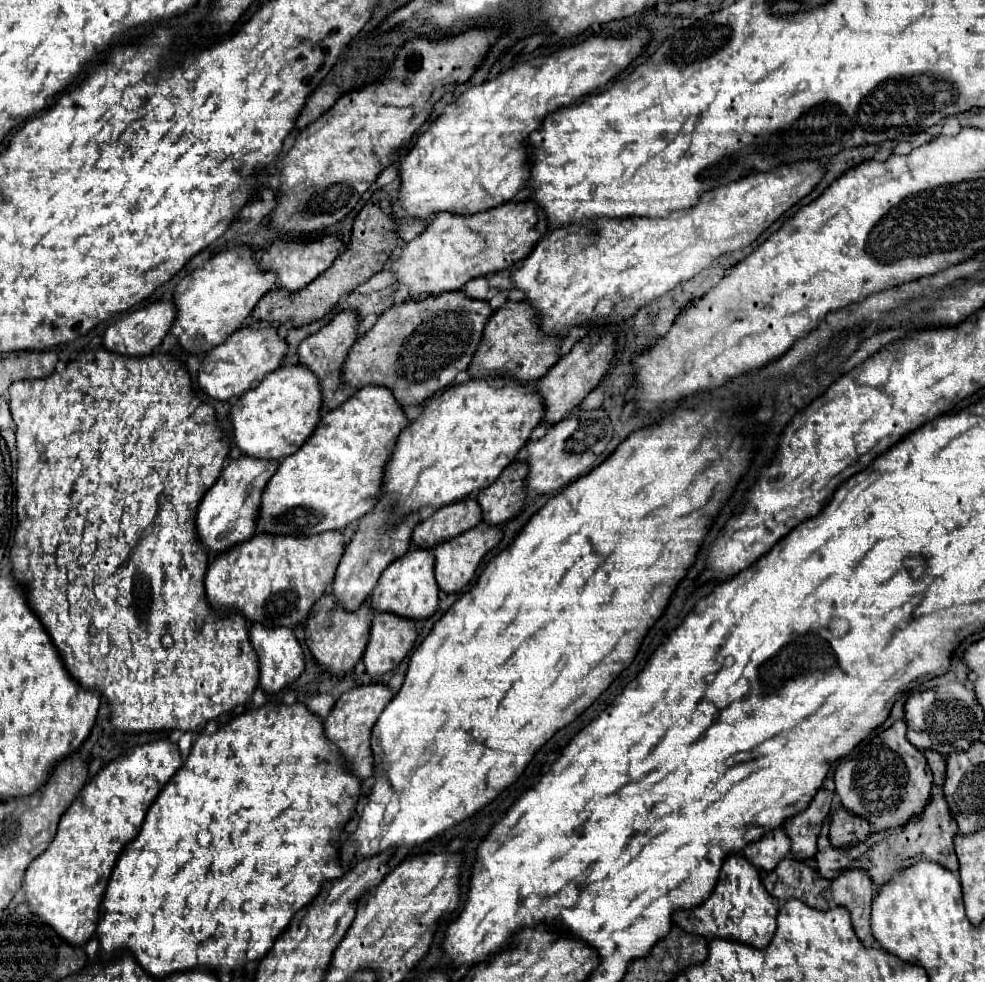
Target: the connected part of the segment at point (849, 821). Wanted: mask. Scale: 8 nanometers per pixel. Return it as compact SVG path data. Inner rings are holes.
M844 807L832 813L832 819L830 819L832 845L842 847L842 845L850 845L856 841L864 841L868 833L870 833L870 823L864 821L864 817L858 817Z

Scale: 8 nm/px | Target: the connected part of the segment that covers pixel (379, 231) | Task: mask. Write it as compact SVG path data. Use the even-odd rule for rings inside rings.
M370 199L354 219L348 249L336 257L330 269L326 269L326 273L318 275L306 289L298 293L286 293L286 291L266 293L252 311L252 317L256 321L266 319L266 323L280 323L280 325L290 323L292 327L314 323L316 319L322 319L326 313L330 313L334 305L340 301L340 297L352 293L358 285L366 283L372 275L376 275L390 259L394 247L396 247L396 223L390 217L390 199L388 199L388 211L380 201Z

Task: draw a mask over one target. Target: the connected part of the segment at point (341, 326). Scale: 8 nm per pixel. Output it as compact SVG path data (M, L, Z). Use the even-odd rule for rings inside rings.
M342 311L338 313L328 325L324 325L318 333L306 337L300 345L298 345L298 359L300 359L300 365L308 367L320 381L320 391L322 391L322 407L324 409L334 409L338 407L340 403L344 403L350 395L350 391L346 391L346 385L340 381L340 367L350 351L350 347L354 345L356 341L356 325L358 325L358 319L356 319L356 313L352 311Z

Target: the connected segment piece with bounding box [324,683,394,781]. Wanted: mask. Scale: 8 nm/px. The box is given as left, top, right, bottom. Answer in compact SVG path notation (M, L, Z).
M362 685L354 687L352 691L344 693L324 719L324 735L328 741L332 741L340 749L340 757L344 759L344 765L348 771L352 771L354 777L358 779L368 779L372 775L372 749L370 749L370 733L374 723L378 721L380 713L388 705L388 701L394 697L394 693L382 685Z

